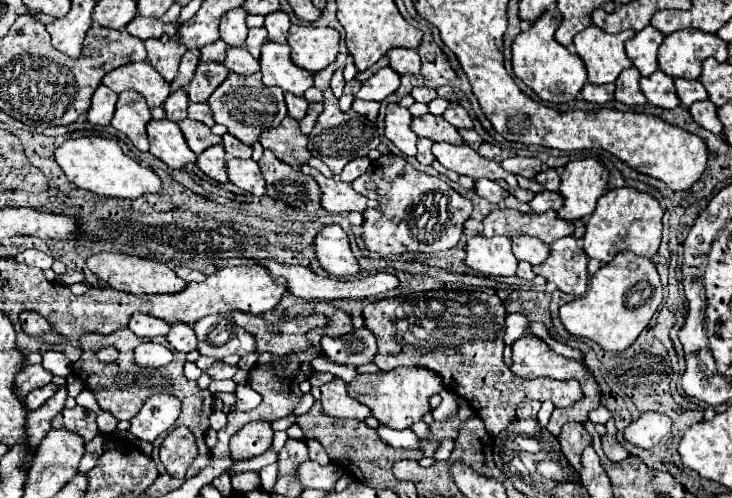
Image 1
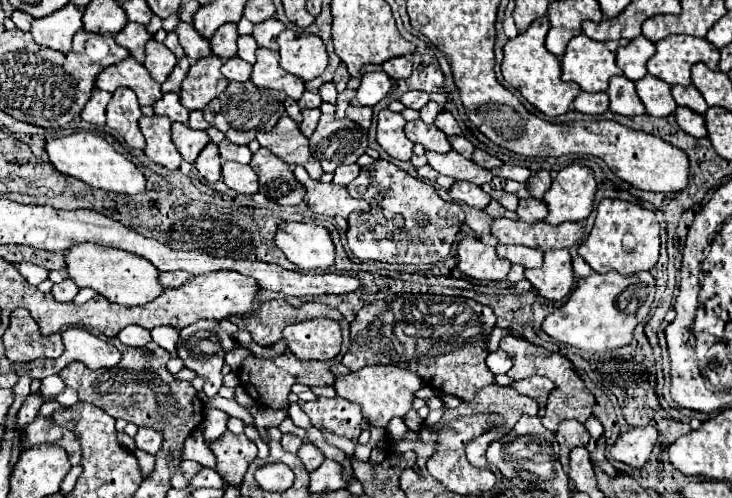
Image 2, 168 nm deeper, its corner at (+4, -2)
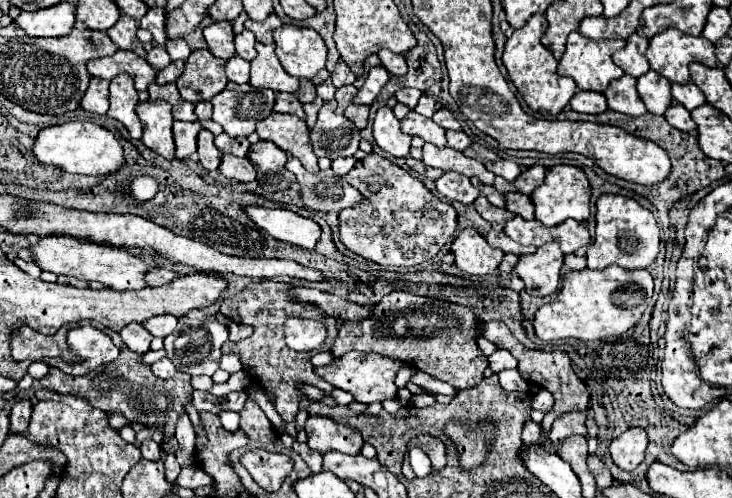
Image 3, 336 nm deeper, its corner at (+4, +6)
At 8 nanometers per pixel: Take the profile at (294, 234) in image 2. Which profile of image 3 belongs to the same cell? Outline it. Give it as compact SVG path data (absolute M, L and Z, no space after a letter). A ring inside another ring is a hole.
M243 206L245 214L263 230L267 230L273 238L289 242L293 246L313 250L321 228L311 218L303 218L291 210L283 208L263 208L263 206Z

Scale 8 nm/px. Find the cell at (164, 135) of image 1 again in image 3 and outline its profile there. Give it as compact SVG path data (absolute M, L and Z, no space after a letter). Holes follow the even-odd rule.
M147 100L139 102L135 108L141 124L143 124L143 144L163 156L165 160L175 158L175 142L173 142L173 116L171 116L171 104L163 100Z

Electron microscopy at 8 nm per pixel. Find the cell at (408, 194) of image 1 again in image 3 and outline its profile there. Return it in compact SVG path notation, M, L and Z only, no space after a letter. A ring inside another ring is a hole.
M371 152L367 158L355 162L355 168L345 176L345 180L363 196L367 196L367 204L339 212L339 240L347 250L359 254L365 260L393 268L417 266L437 256L437 252L443 248L443 244L453 236L457 228L457 212L449 202L431 194L415 176L411 176L409 172L405 172L403 168L395 166L379 154Z

